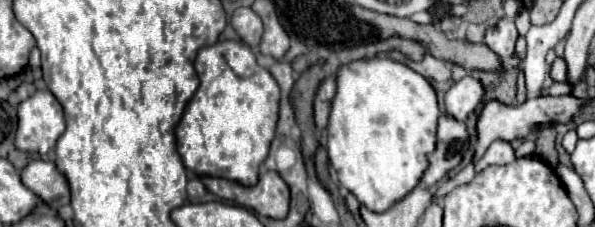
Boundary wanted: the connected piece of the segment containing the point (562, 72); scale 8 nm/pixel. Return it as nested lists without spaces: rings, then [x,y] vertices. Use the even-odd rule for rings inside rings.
[[[555,58],[553,66],[551,66],[551,78],[557,82],[563,82],[567,78],[567,64],[563,58]]]

